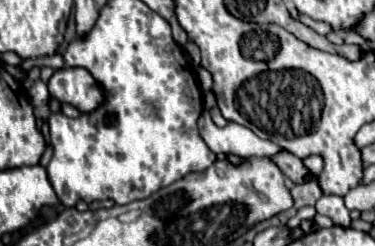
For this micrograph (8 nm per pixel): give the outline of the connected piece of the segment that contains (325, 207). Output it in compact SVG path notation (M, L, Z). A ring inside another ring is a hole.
M324 194L318 202L316 202L316 210L318 214L324 214L328 218L334 220L334 224L338 226L350 226L350 216L348 210L344 206L344 200L340 196L332 196L332 194Z

